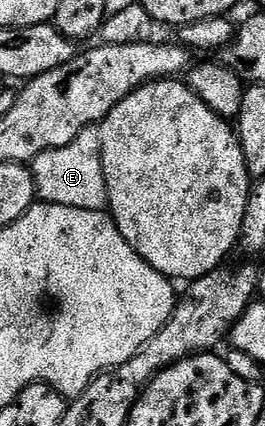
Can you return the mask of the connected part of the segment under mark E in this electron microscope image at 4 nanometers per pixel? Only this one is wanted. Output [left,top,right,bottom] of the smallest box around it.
[29,128,108,211]

